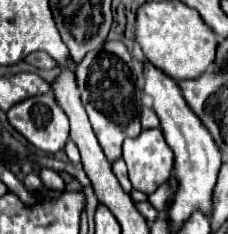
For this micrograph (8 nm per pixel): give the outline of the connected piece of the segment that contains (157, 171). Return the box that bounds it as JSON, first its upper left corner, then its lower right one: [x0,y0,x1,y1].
[123,129,173,195]

